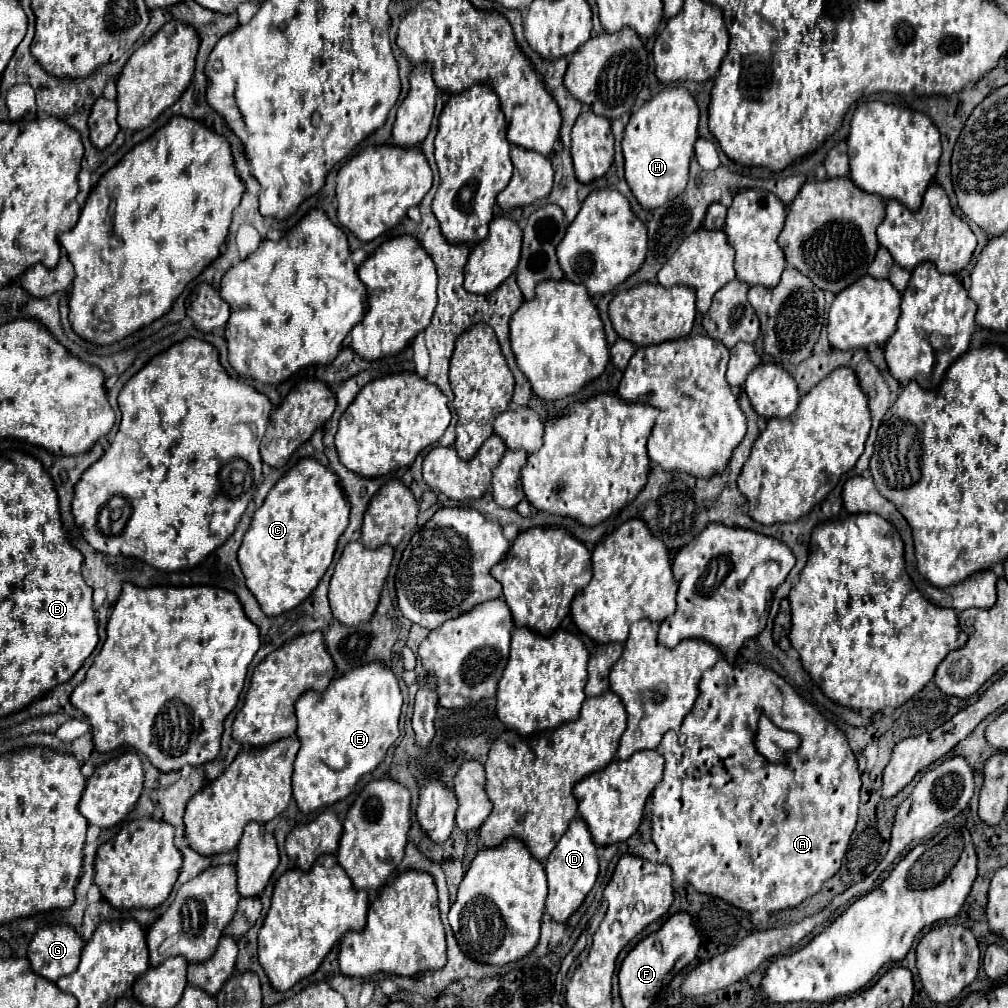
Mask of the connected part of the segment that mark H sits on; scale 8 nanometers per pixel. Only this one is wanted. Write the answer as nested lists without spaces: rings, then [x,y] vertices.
[[[683,86],[663,88],[657,96],[631,114],[623,136],[625,180],[643,208],[659,208],[685,190],[689,160],[697,140],[697,122],[699,108]]]

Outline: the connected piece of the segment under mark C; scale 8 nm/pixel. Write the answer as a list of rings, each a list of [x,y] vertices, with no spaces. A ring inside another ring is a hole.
[[[301,458],[269,490],[239,548],[245,584],[265,614],[277,616],[293,610],[313,592],[333,560],[339,536],[349,524],[349,508],[339,478],[315,458]]]

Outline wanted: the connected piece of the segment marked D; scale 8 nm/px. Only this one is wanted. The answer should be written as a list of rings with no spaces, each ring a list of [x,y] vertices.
[[[579,816],[569,824],[567,832],[561,836],[557,846],[549,854],[547,864],[545,864],[545,872],[547,872],[547,880],[549,880],[549,896],[545,902],[545,910],[551,914],[553,920],[565,922],[581,906],[581,902],[585,900],[585,896],[593,888],[597,874],[599,874],[599,860],[597,860],[595,842],[591,838],[589,828],[585,826],[585,822]]]

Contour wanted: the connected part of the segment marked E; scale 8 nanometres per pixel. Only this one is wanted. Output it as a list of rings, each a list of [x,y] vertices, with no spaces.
[[[381,662],[365,664],[361,668],[353,668],[345,672],[341,678],[331,680],[327,690],[315,692],[309,690],[299,696],[295,704],[297,714],[297,736],[301,740],[301,748],[297,752],[293,764],[293,798],[301,812],[313,812],[321,806],[335,804],[349,796],[357,780],[373,772],[385,758],[389,746],[399,738],[399,716],[401,716],[401,690],[395,674]]]

